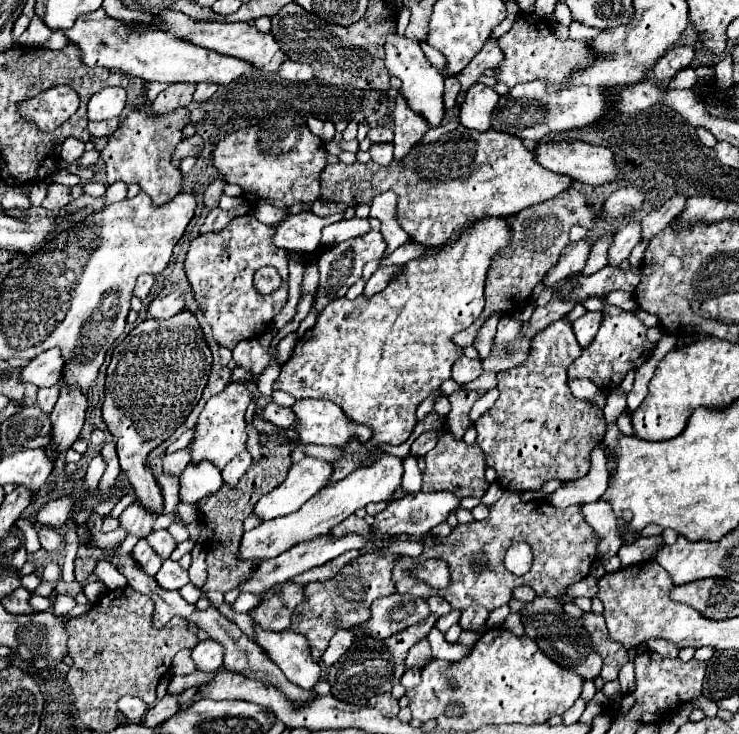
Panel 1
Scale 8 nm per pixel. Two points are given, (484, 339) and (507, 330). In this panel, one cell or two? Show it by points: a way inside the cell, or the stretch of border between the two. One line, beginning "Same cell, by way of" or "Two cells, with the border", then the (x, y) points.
Two cells, with the border (481, 360), (485, 359), (488, 355), (490, 355), (490, 349), (494, 344), (494, 337), (496, 336), (497, 331)

